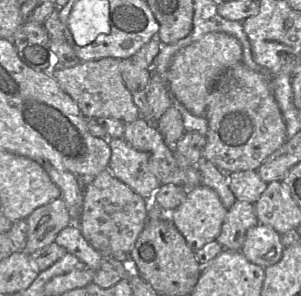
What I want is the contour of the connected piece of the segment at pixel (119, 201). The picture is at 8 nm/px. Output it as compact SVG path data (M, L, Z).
M108 169L88 184L78 225L85 240L101 255L126 261L149 219L149 202L118 180Z

